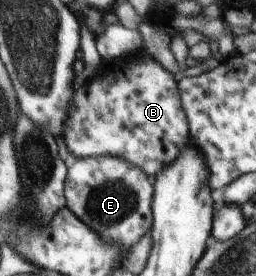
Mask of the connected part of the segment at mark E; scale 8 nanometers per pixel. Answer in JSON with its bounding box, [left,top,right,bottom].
[64,155,154,249]

